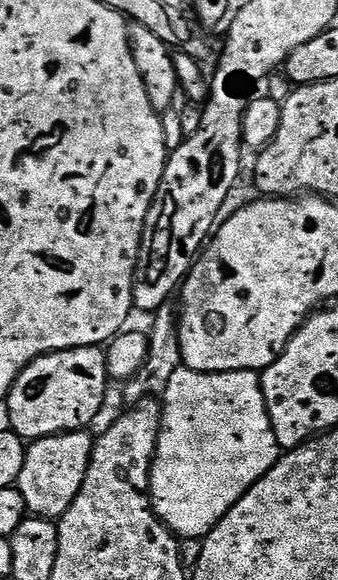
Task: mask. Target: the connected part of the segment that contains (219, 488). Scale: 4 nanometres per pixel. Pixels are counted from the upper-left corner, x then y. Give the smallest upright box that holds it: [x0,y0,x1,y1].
[149,365,283,540]

